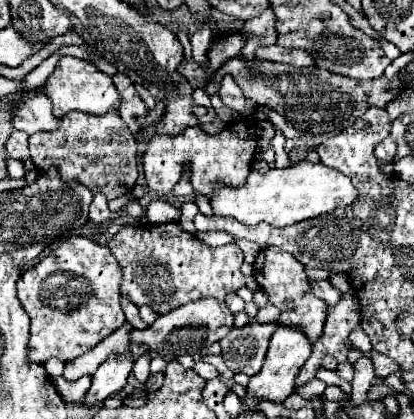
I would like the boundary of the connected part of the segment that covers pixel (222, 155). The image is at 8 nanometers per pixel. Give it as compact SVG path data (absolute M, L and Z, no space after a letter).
M241 116L227 124L219 134L211 136L201 128L187 128L179 136L153 136L149 142L149 150L143 156L145 180L147 186L157 194L171 194L173 186L181 178L181 170L185 162L191 164L191 184L195 192L207 196L211 200L215 188L233 186L239 188L247 182L247 174L251 172L253 154L257 148L257 122L253 116Z

